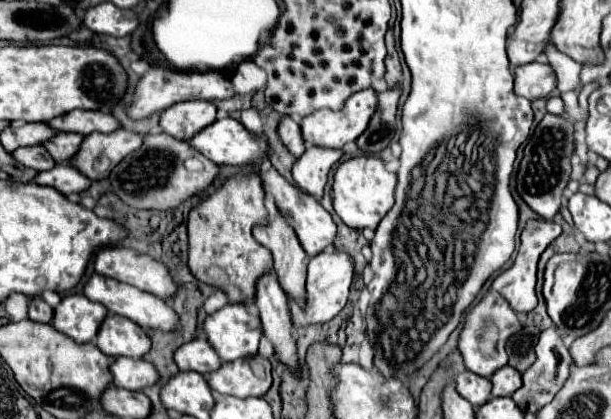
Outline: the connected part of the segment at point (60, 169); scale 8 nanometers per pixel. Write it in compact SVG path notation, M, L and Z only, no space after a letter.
M58 163L54 169L38 173L34 181L38 185L54 187L56 191L60 191L66 197L74 195L74 193L82 193L82 191L86 191L90 187L90 181L86 177L82 177L80 171L68 167L66 163Z

